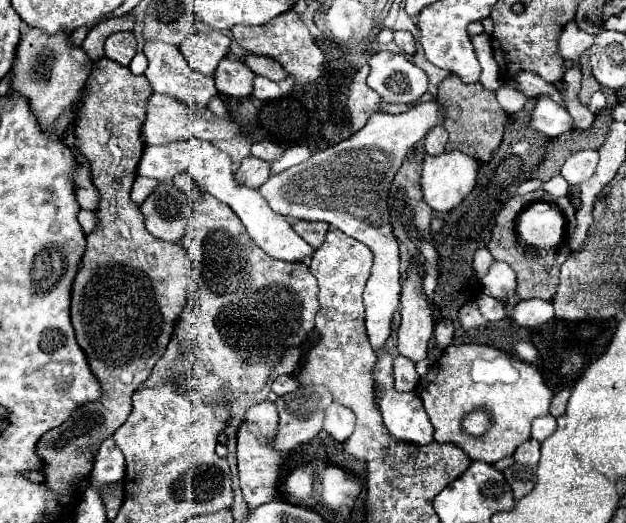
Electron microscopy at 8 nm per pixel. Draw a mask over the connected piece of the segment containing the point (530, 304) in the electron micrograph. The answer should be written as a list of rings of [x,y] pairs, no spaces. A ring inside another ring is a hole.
[[[527,299],[527,301],[519,301],[519,305],[513,311],[513,319],[521,325],[521,327],[541,327],[547,321],[555,319],[555,311],[553,311],[553,303],[551,301],[543,301],[543,299]]]

